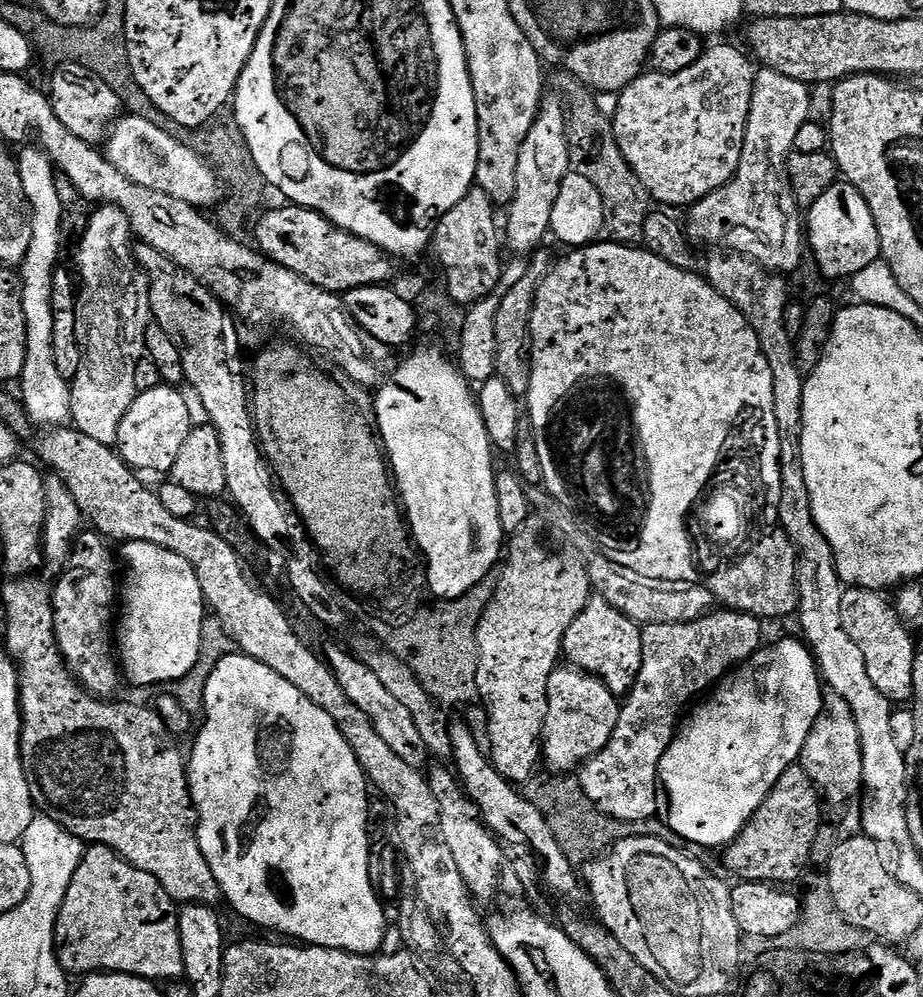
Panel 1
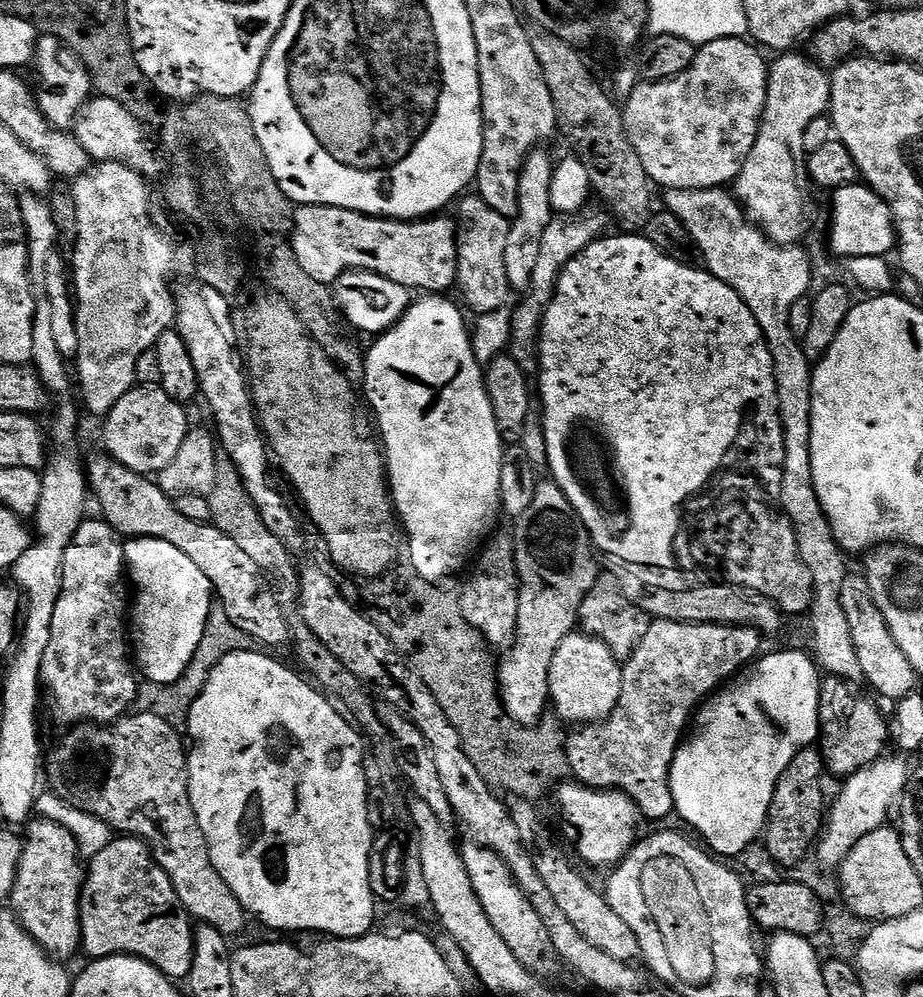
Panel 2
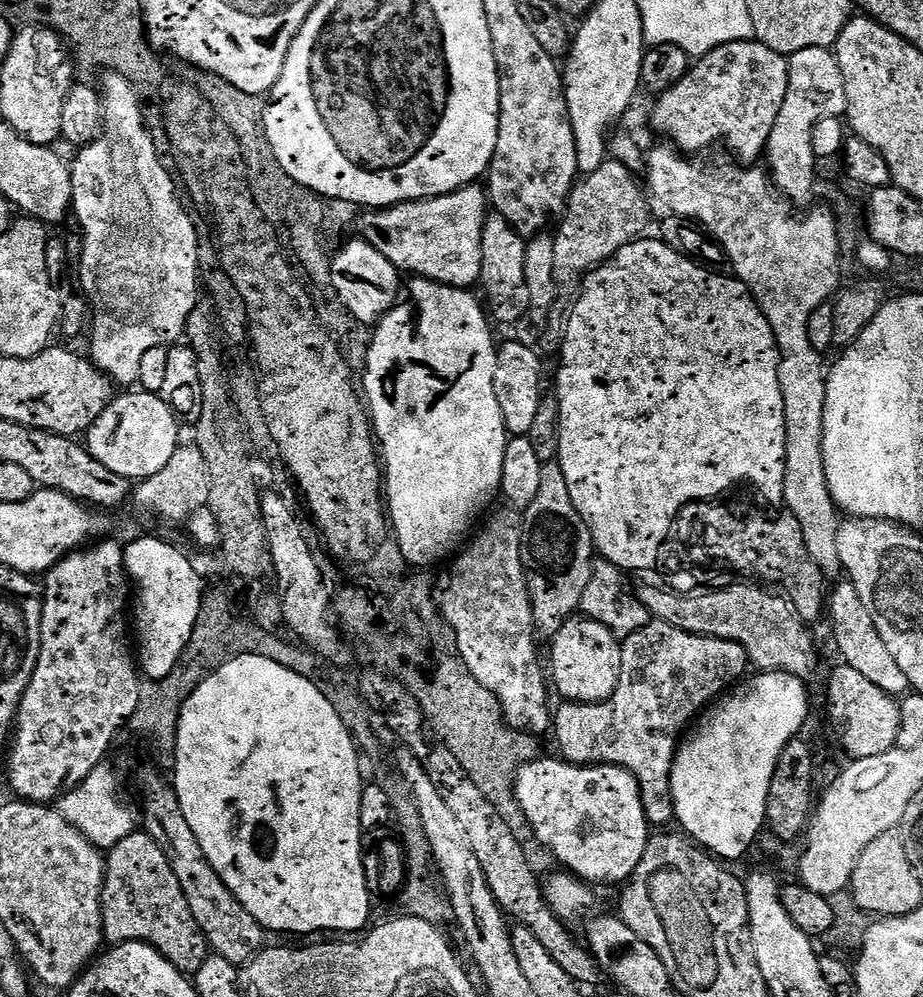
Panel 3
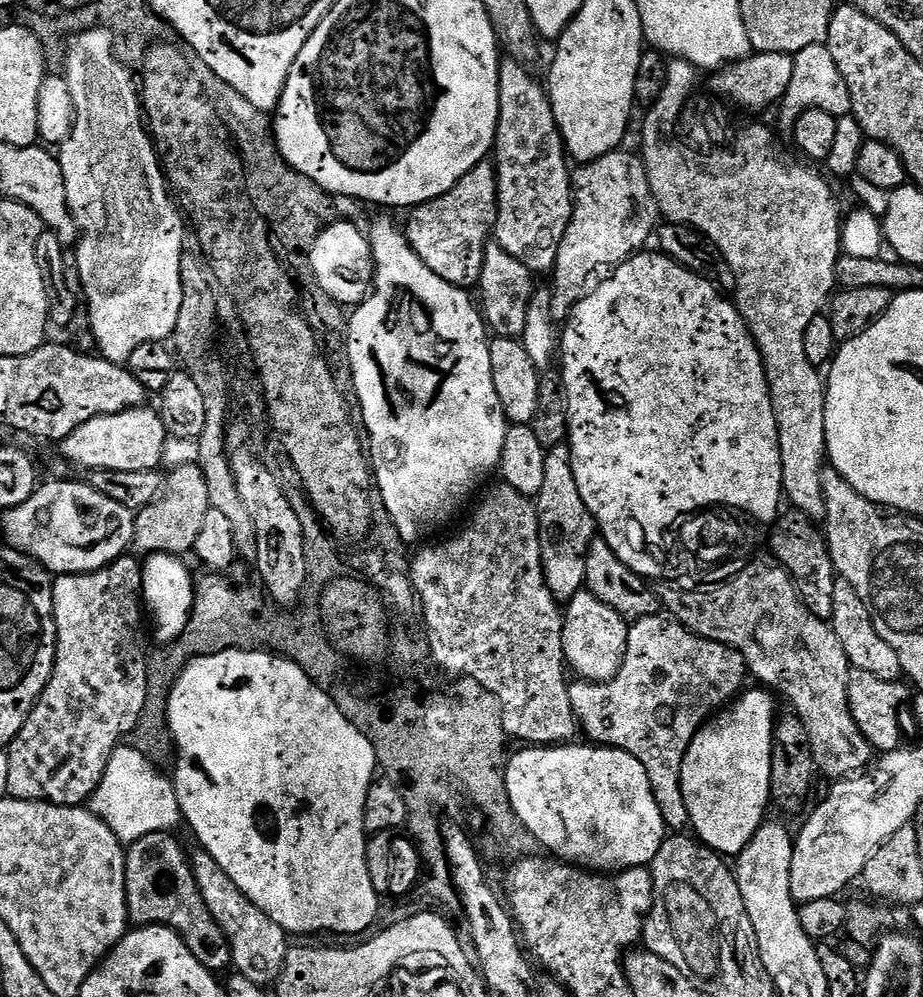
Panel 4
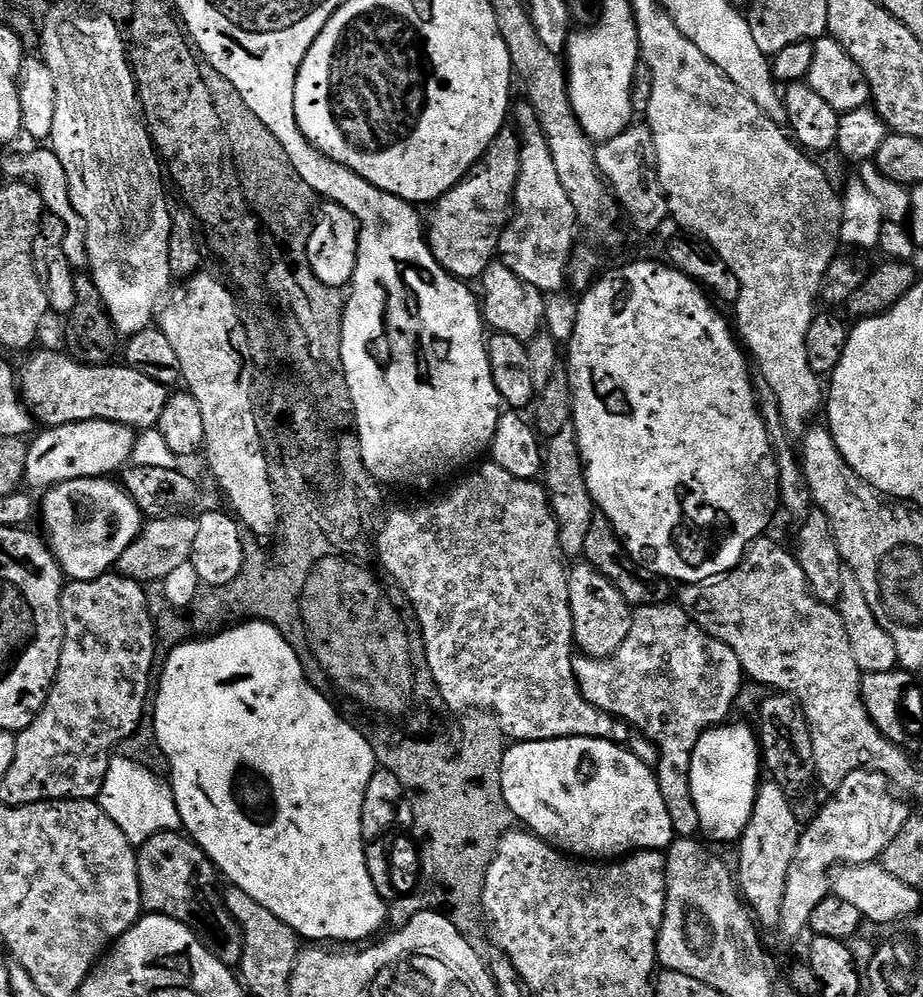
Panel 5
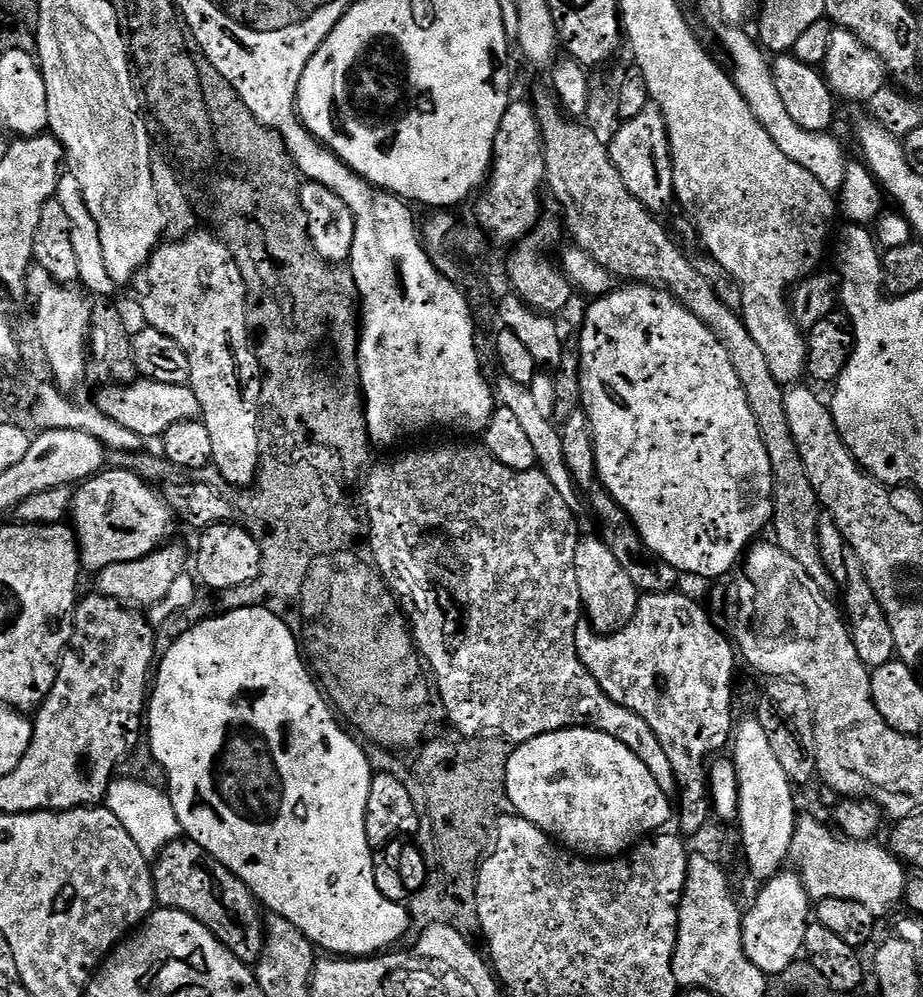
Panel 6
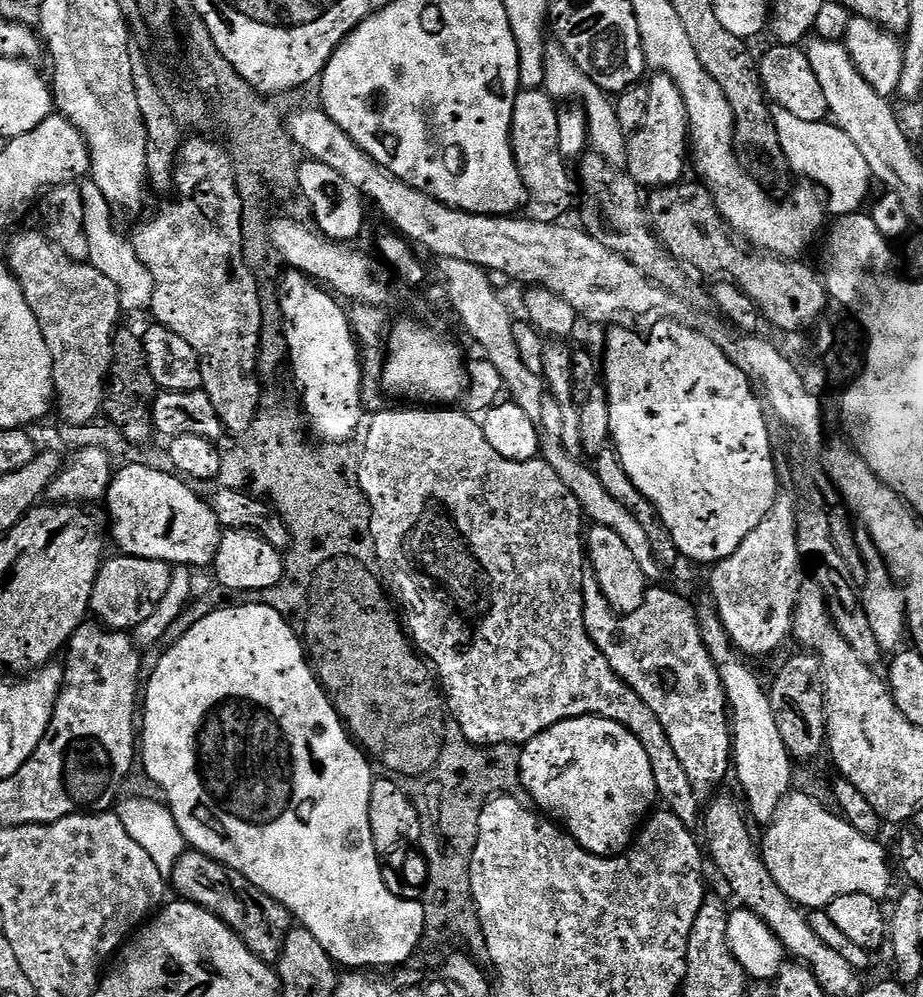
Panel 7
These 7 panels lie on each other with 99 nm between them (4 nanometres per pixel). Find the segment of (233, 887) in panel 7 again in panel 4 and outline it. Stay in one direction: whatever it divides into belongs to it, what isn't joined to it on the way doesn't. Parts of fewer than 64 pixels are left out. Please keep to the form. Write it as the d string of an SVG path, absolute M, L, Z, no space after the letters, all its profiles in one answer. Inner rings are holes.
M171 831L166 832L151 832L146 834L146 838L138 838L138 842L127 845L126 855L124 861L126 862L126 906L128 907L128 918L133 925L147 926L149 924L161 924L163 928L172 928L178 935L186 942L186 946L194 954L194 958L198 958L198 962L202 962L202 966L206 966L212 972L217 974L223 973L223 968L226 970L232 968L232 955L230 954L230 942L226 938L226 934L222 934L222 926L218 926L214 922L214 918L210 914L210 910L206 910L206 902L202 902L202 894L200 893L200 887L196 885L196 879L192 873L192 861L189 853L184 853L184 848L178 841L172 837Z

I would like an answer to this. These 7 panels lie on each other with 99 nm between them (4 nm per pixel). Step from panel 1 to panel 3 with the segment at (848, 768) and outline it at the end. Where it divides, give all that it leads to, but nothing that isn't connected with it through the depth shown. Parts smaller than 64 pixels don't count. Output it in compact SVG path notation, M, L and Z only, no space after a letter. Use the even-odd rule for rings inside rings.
M841 663L840 668L832 672L832 681L828 684L828 716L832 719L832 728L840 739L840 744L849 752L852 760L874 758L874 754L886 754L896 747L898 730L900 729L900 706L895 695L884 693L870 678L854 670L848 664Z

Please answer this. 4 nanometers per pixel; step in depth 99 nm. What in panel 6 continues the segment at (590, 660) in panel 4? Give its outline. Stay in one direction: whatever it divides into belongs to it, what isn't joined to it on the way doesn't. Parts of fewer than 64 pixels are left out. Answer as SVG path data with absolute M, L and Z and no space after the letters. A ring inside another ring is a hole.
M585 535L578 542L574 566L578 574L582 612L587 623L601 634L617 632L626 628L627 623L634 616L635 610L638 609L642 593L615 558L610 546L599 535Z

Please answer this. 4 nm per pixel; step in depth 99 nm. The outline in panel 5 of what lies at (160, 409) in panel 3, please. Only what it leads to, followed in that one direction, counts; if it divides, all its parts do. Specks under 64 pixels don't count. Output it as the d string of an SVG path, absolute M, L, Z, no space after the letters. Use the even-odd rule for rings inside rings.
M83 420L77 424L48 428L36 441L28 444L24 471L27 487L47 490L55 484L78 478L111 477L131 461L136 438L137 433L133 429L109 420Z

